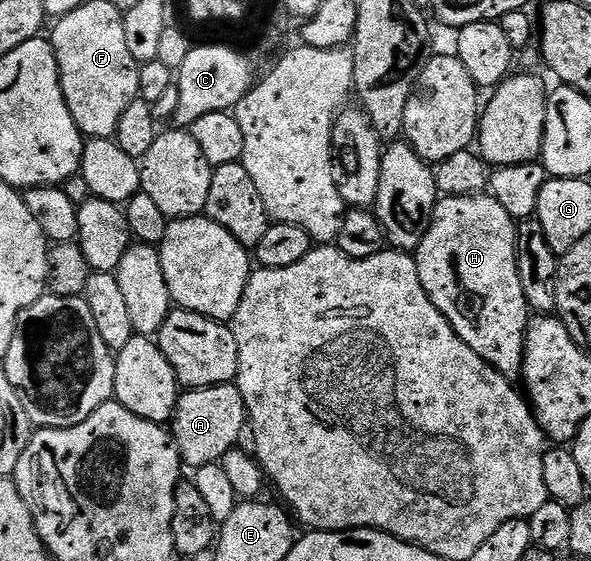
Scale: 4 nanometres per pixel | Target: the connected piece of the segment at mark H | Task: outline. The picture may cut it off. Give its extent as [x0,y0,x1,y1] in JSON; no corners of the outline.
[414,193,530,381]

